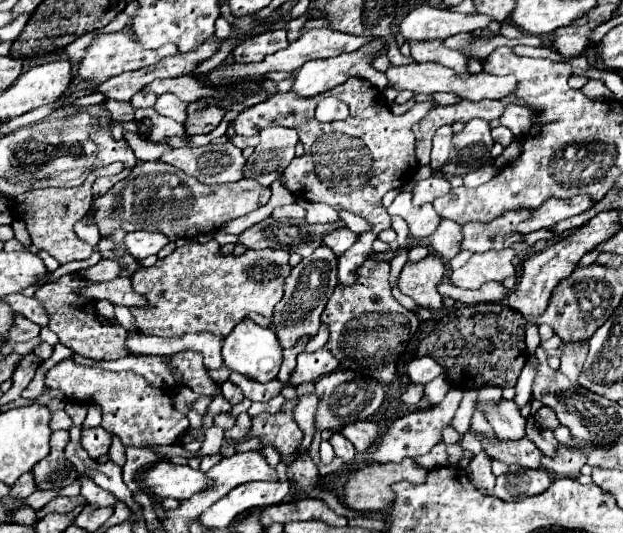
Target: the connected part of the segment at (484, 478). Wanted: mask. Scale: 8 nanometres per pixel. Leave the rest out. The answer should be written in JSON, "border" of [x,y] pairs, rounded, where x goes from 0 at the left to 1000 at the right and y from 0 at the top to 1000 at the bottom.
{"border":[[[774,844],[761,856],[748,880],[753,901],[777,929],[791,929],[796,895],[788,880],[788,859]]]}

